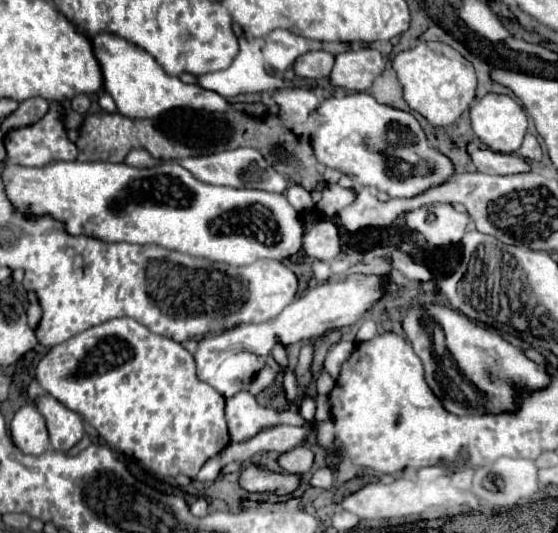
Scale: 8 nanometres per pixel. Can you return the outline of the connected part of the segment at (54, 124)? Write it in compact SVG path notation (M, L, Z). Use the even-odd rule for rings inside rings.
M51 103L49 113L37 121L35 125L23 127L23 129L13 129L5 137L5 149L7 149L7 161L15 165L25 165L25 167L43 167L51 161L75 161L77 159L77 147L67 139L67 131L61 123L61 107L59 103Z

